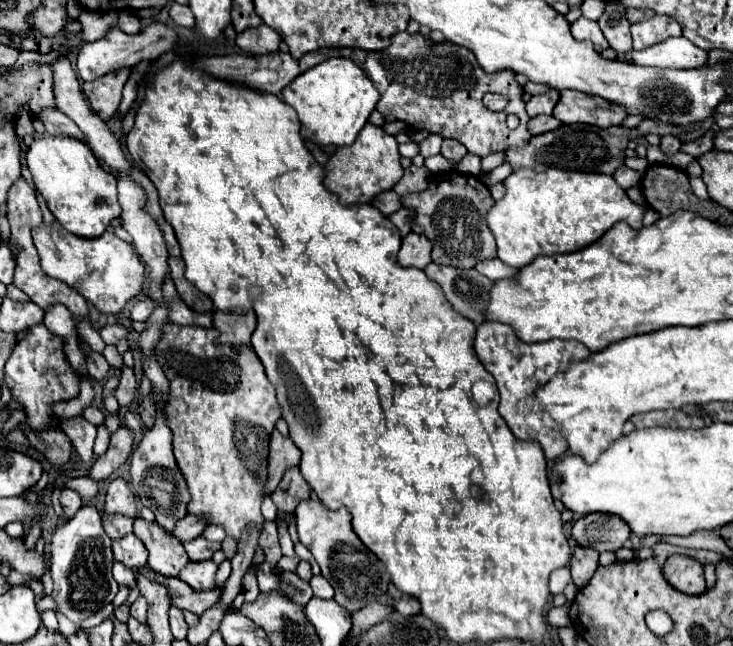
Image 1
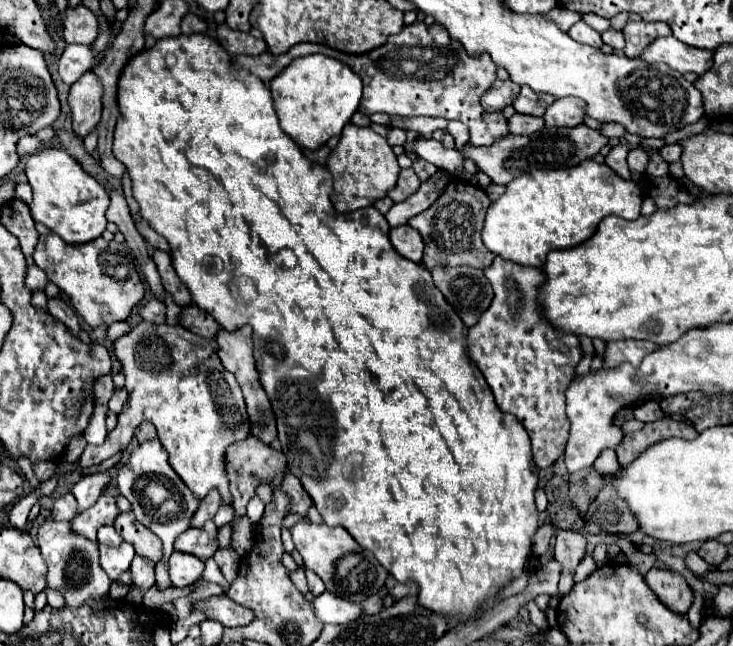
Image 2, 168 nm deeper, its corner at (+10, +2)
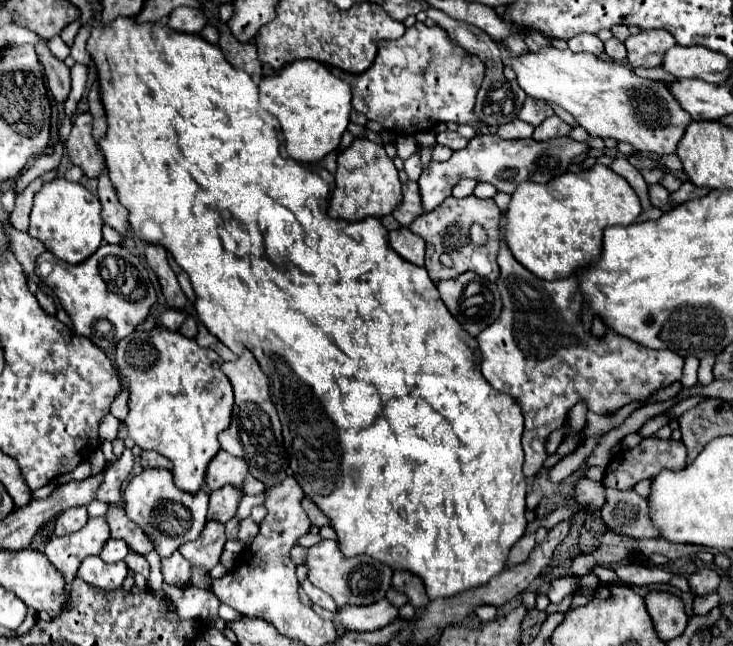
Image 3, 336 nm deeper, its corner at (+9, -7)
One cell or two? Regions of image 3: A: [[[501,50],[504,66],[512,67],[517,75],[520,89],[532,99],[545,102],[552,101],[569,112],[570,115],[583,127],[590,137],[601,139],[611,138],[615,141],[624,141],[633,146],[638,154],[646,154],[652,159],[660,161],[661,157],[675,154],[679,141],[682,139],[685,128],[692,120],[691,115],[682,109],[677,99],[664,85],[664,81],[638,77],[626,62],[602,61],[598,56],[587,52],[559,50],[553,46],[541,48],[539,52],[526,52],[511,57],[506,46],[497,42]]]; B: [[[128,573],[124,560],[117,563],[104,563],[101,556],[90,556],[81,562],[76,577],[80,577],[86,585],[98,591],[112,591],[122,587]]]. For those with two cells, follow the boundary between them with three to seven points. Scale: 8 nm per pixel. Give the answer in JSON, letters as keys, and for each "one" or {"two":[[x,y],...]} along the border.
{"A":"one","B":"one"}

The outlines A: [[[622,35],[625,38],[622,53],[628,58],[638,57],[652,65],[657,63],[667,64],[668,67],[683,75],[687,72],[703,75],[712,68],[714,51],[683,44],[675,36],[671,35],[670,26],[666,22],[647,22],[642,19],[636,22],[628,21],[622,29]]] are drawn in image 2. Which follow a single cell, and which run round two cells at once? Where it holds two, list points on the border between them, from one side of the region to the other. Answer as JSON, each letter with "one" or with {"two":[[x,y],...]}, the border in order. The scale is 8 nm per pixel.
{"A":{"two":[[670,35],[654,39],[636,56]]}}

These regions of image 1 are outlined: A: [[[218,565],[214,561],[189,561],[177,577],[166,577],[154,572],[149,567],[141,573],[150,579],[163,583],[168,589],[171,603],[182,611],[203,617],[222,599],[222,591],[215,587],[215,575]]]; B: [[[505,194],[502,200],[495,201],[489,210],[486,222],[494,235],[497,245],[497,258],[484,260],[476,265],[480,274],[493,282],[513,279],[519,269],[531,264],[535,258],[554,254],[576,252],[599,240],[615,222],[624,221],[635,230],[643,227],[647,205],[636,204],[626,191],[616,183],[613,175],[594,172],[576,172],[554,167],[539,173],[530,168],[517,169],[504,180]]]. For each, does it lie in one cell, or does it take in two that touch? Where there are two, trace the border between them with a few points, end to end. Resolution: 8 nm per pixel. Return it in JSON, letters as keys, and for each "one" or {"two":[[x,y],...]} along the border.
{"A":{"two":[[177,577],[194,589],[215,588]]},"B":{"two":[[497,256],[505,263],[518,269]]}}

